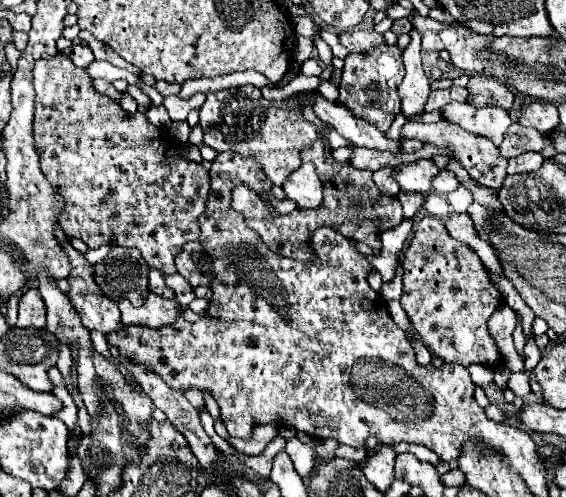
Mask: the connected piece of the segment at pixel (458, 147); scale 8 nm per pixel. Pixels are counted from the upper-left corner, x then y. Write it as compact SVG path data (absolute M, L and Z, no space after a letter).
M408 121L402 129L402 137L410 137L410 139L420 139L424 143L430 143L430 145L436 145L436 147L450 147L454 151L454 159L458 159L464 169L470 173L472 179L484 183L486 187L494 189L494 191L500 191L502 187L502 181L506 177L506 167L508 167L508 159L504 159L498 151L496 145L490 143L490 139L484 139L484 137L476 137L468 131L464 131L462 127L456 127L456 125L448 125L444 121L438 121L438 123L414 123L414 121Z

